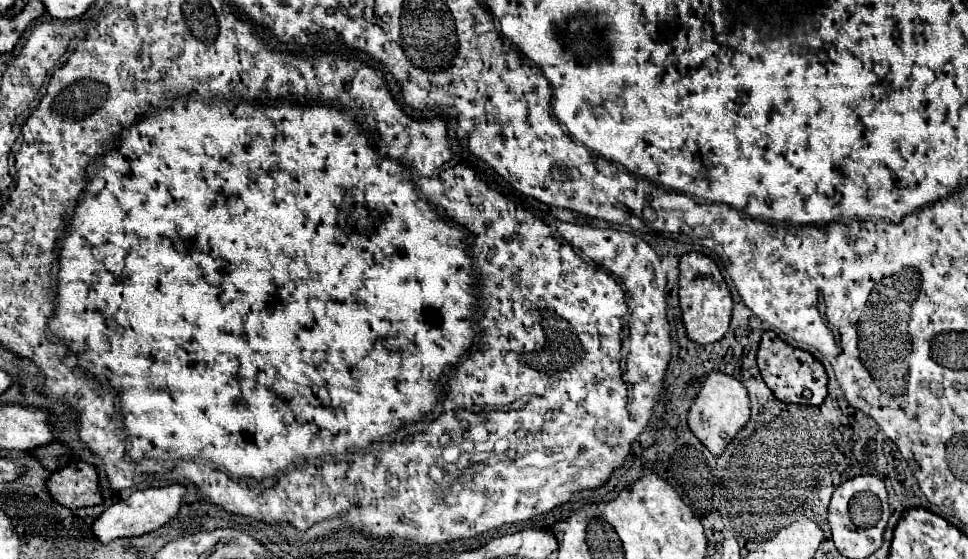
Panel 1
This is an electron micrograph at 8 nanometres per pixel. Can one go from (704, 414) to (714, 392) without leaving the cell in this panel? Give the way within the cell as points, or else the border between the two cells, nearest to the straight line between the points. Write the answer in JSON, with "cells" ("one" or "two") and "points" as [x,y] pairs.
{"cells":"one","points":[[715,404]]}

